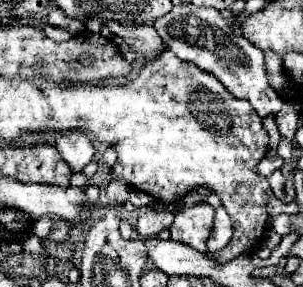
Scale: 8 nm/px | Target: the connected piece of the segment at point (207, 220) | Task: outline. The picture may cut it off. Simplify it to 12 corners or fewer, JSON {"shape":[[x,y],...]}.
{"shape":[[207,202],[175,214],[171,238],[207,252],[215,208]]}

